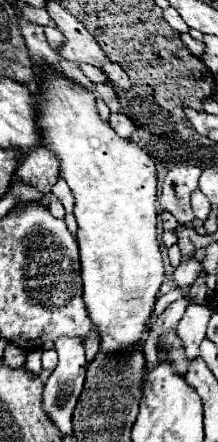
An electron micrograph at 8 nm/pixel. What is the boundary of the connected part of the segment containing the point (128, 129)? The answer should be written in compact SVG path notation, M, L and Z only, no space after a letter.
M110 114L108 122L122 138L130 138L130 134L134 132L134 122L124 114Z

